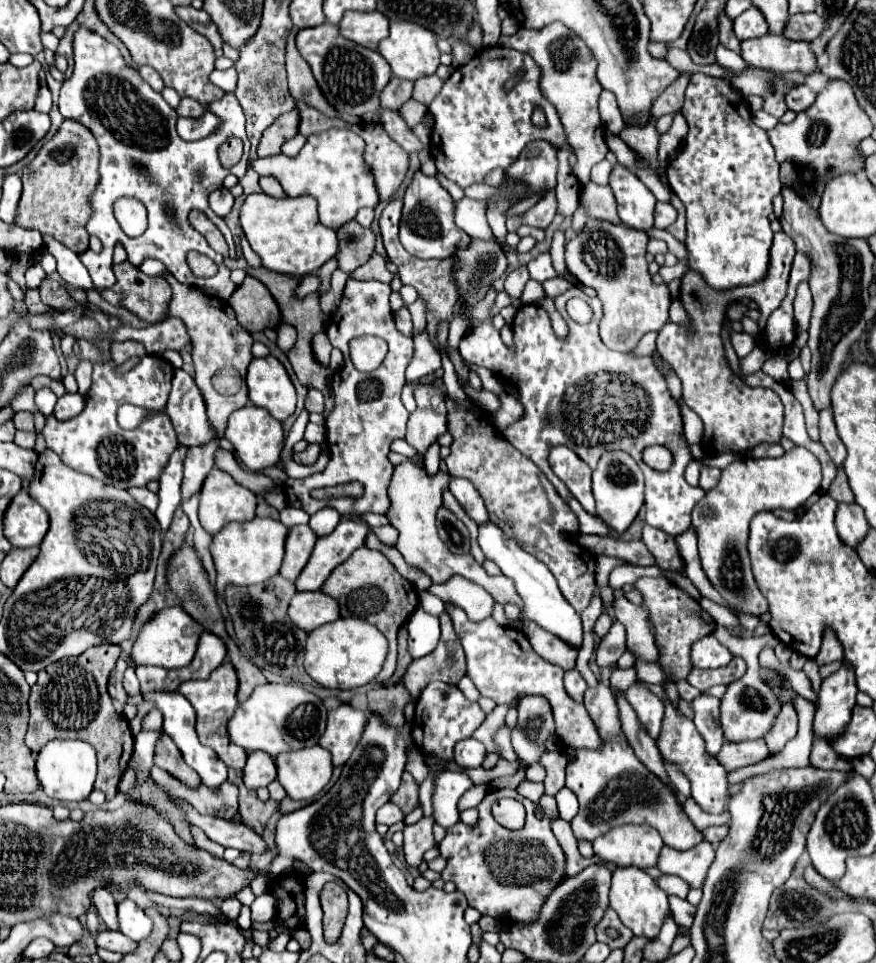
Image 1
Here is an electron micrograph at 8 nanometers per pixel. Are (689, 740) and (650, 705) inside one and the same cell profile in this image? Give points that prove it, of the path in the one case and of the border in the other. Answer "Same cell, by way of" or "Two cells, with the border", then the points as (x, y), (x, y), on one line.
Two cells, with the border (641, 683), (653, 695), (663, 700), (664, 703), (664, 717), (658, 739), (656, 740)

